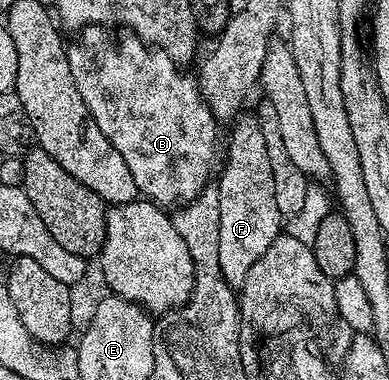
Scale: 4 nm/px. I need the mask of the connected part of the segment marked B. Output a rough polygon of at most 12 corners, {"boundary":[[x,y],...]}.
{"boundary":[[76,31],[67,60],[138,195],[214,177],[198,79],[132,32]]}

